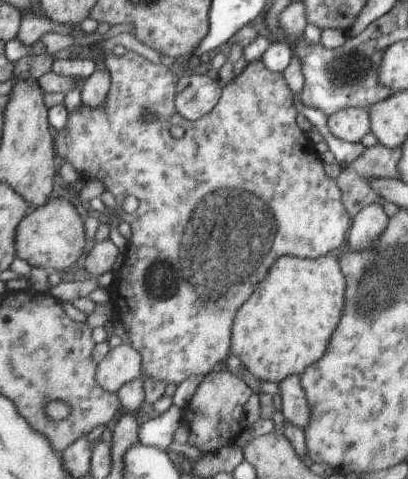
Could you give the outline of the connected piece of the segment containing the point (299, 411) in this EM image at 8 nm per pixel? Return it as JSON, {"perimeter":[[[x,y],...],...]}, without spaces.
{"perimeter":[[[291,375],[287,379],[281,380],[278,387],[280,389],[279,395],[281,396],[281,412],[283,413],[284,420],[289,424],[303,429],[309,424],[309,406],[307,406],[307,398],[305,392],[301,388],[300,375]]]}

